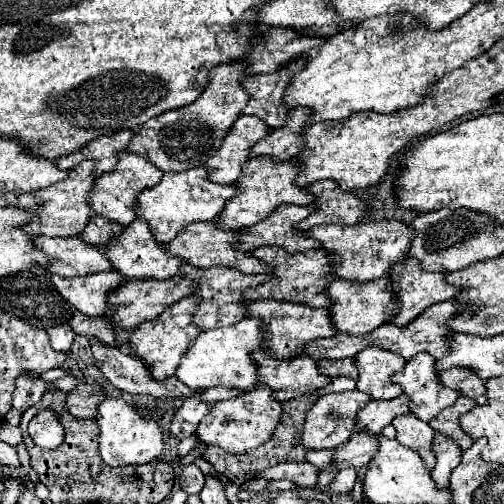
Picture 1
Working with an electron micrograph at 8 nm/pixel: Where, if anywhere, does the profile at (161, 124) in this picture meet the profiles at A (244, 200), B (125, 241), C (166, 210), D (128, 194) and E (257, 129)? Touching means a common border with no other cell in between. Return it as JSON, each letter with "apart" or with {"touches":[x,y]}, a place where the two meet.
{"A":"apart","B":"apart","C":{"touches":[184,170]},"D":{"touches":[146,159]},"E":{"touches":[222,140]}}

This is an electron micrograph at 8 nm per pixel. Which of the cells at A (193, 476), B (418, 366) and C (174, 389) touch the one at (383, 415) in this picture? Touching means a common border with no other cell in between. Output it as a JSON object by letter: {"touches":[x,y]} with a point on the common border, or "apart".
{"A":"apart","B":{"touches":[409,401]},"C":"apart"}

